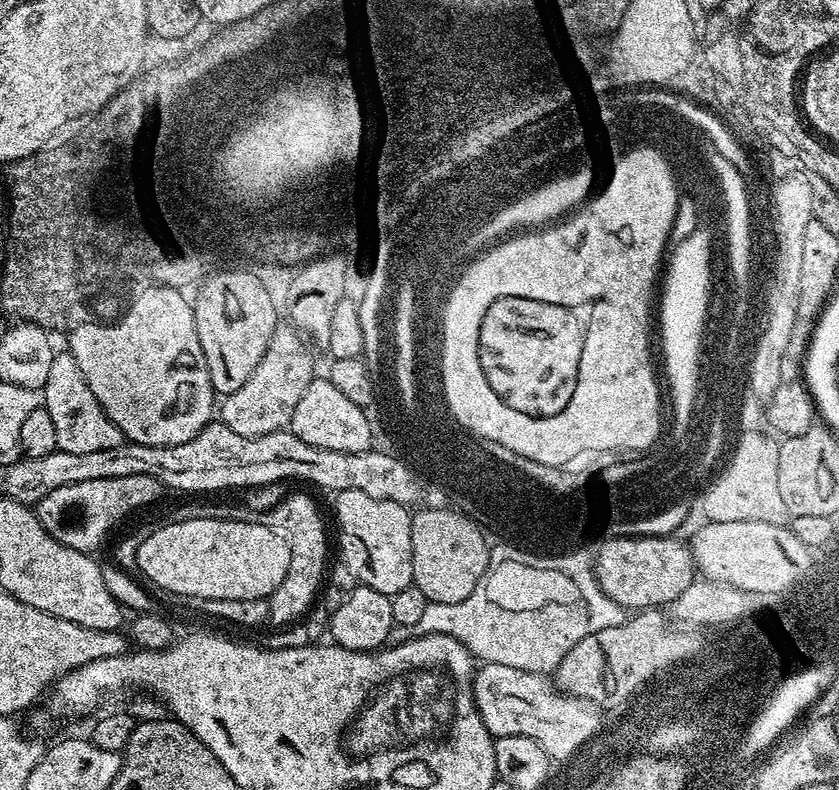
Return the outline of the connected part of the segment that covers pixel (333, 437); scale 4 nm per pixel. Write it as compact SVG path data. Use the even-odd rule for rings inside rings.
M313 378L310 386L306 386L306 394L302 394L298 407L294 409L290 431L302 438L302 442L310 442L310 446L343 452L366 452L372 436L365 409L350 402L350 398L346 398L346 394L342 394L342 390L327 378Z

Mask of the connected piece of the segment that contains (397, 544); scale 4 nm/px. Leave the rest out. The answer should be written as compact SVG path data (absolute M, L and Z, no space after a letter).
M342 490L335 493L336 520L348 536L353 536L364 547L368 555L368 568L356 568L357 581L378 594L393 596L398 590L406 590L412 582L412 551L410 550L410 531L404 512L397 503L383 504L370 500L362 490Z

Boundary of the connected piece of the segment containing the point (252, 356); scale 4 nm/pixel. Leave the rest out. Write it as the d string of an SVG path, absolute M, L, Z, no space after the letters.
M252 270L218 271L213 271L204 280L191 306L198 342L202 342L202 354L206 354L206 370L210 370L212 388L217 397L223 398L234 394L234 390L242 390L246 378L254 374L254 366L262 362L266 346L270 346L270 338L274 338L278 327L278 311Z

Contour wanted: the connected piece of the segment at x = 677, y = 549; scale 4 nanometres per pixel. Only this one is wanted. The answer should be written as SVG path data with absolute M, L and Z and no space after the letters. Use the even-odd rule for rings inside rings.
M623 534L615 538L608 538L600 548L600 553L595 553L594 567L596 570L596 581L602 586L602 590L618 606L625 610L643 610L645 608L663 609L671 606L690 586L694 579L694 565L692 563L692 550L687 543L675 540L675 535L650 536L650 535L628 535Z

